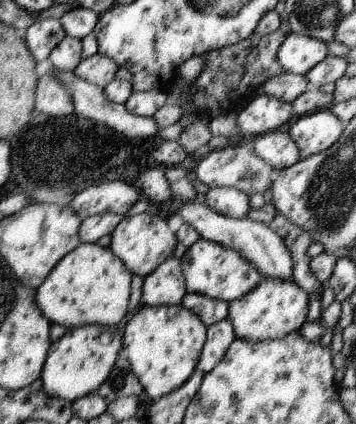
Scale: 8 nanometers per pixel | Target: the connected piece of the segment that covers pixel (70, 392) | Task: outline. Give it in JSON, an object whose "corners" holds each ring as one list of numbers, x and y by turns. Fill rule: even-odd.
{"corners":[[93,324,68,329,49,347,40,375,45,393,49,397,73,402,89,393,97,392,115,367,122,345,122,336,117,326]]}

